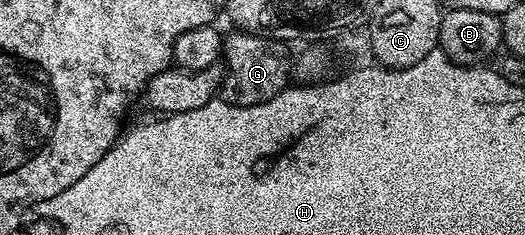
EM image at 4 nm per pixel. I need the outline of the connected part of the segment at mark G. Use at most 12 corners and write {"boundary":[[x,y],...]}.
{"boundary":[[231,31],[219,99],[265,103],[292,72],[289,47]]}

